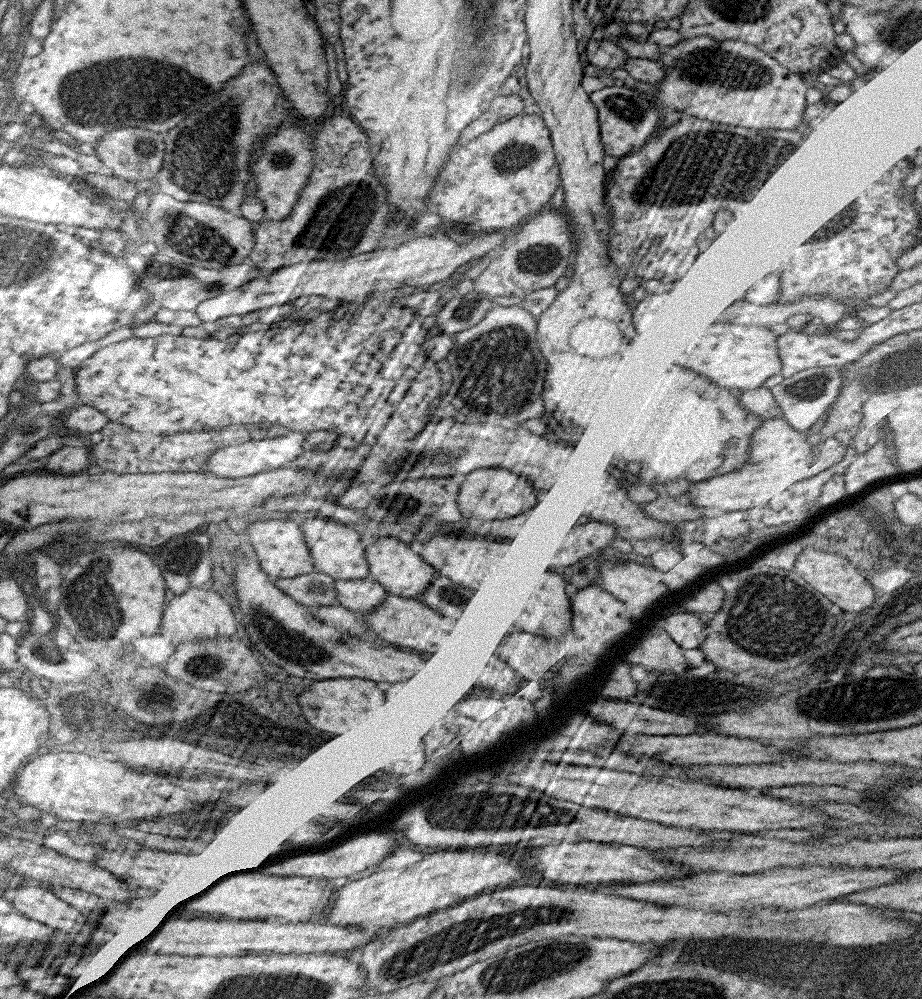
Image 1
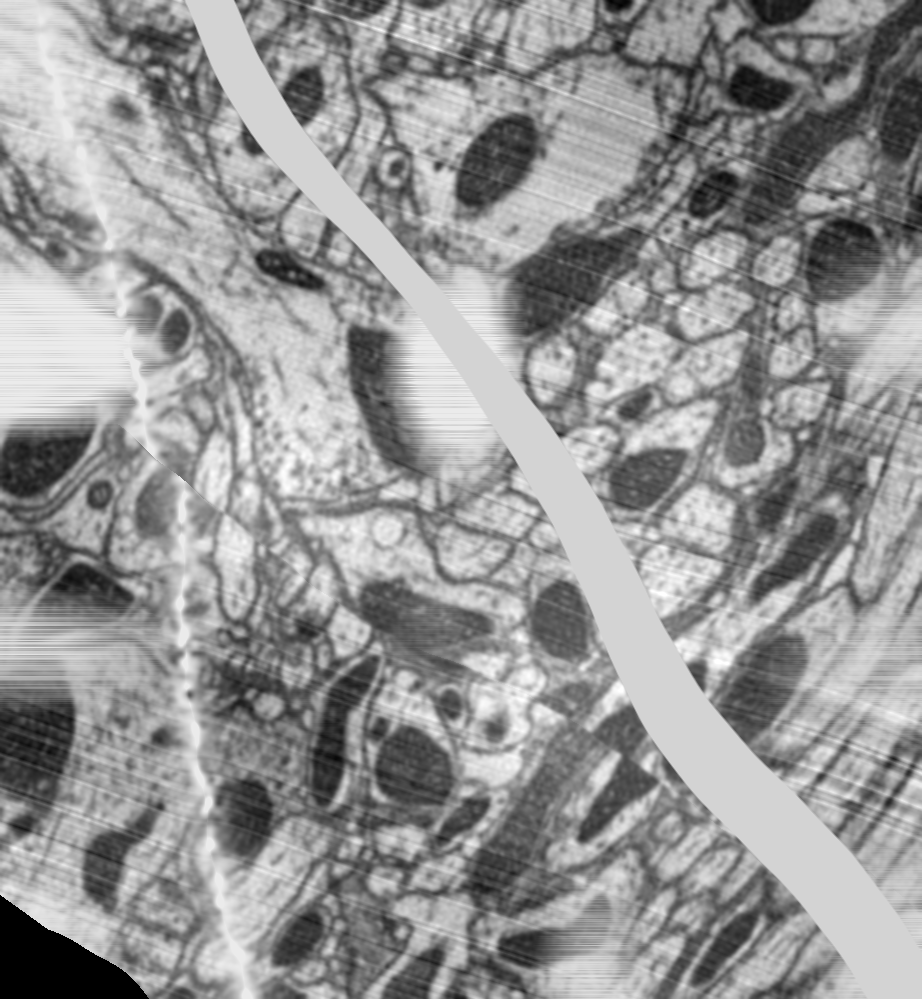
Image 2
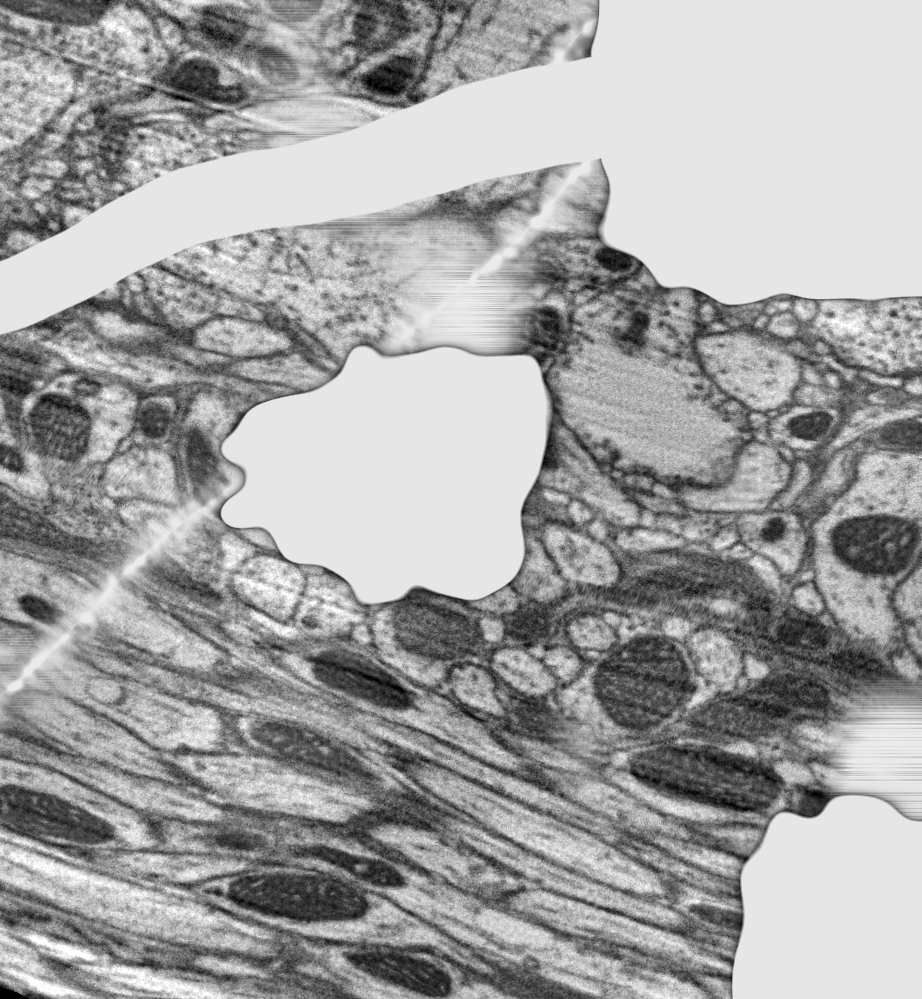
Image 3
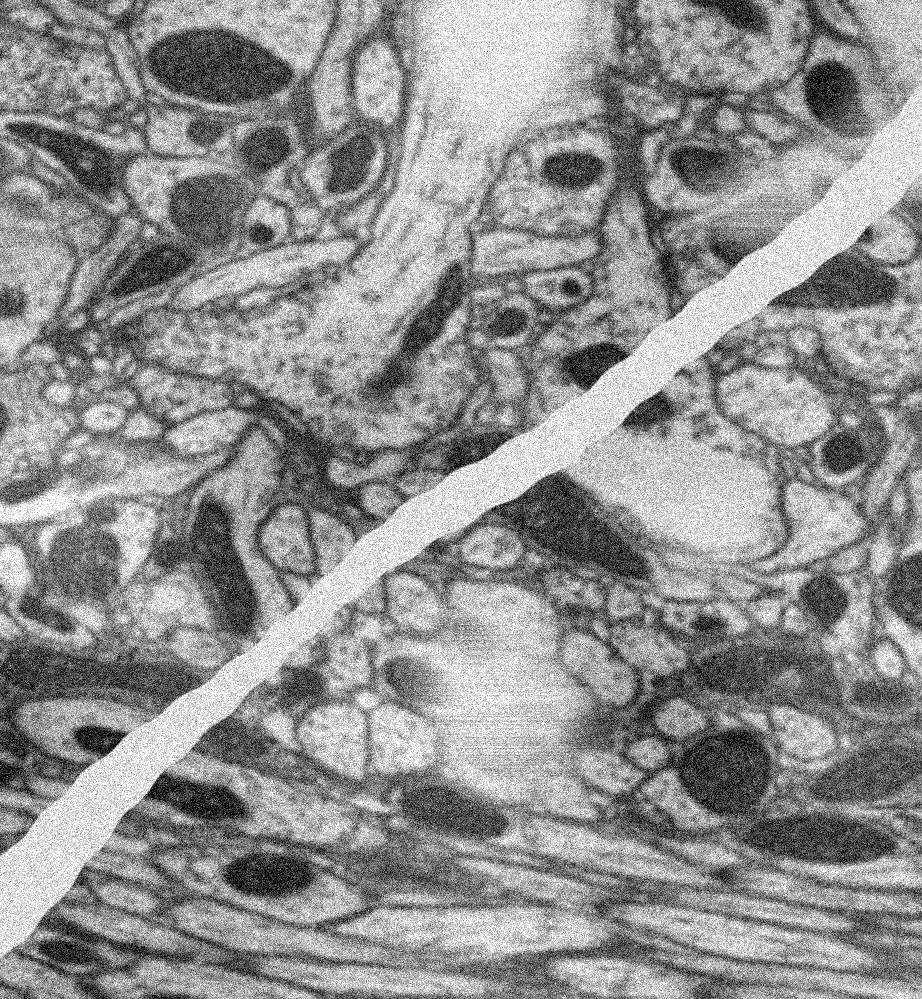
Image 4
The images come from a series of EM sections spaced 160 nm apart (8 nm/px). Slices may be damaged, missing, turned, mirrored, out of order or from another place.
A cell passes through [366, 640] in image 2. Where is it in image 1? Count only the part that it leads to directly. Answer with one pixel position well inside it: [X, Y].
[255, 457]

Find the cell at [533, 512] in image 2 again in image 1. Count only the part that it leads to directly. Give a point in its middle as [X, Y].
[336, 551]

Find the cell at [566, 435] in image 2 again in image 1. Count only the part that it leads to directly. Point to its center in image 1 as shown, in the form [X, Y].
[395, 568]

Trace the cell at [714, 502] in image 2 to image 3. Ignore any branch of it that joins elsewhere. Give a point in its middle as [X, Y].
[330, 604]

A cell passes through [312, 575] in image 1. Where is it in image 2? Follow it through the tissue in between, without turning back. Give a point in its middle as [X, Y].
[514, 574]

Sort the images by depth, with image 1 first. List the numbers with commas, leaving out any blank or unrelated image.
1, 3, 4, 2

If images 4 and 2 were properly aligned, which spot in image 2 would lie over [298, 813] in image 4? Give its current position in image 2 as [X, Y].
[715, 642]

